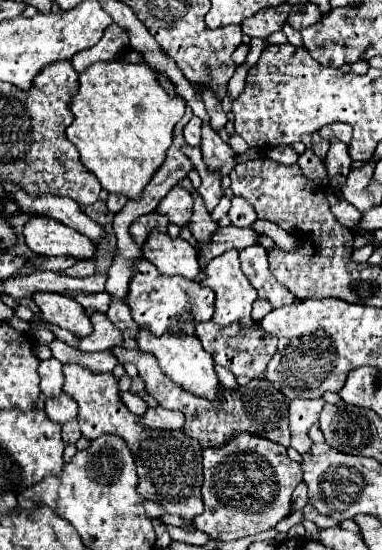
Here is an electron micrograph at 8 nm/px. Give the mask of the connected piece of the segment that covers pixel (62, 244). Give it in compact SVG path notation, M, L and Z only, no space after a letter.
M44 215L30 217L22 233L30 251L38 255L70 255L80 259L90 259L96 255L96 245L86 235Z

